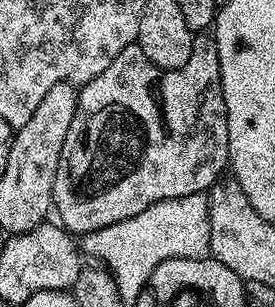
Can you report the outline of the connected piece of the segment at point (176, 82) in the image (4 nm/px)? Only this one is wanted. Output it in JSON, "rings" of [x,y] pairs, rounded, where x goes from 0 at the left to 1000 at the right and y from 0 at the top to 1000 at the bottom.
{"rings":[[[724,107],[705,117],[709,156],[695,166],[687,199],[658,225],[640,231],[589,231],[498,147],[440,160],[425,186],[411,186],[411,212],[382,225],[338,264],[298,274],[287,296],[280,355],[265,368],[265,407],[251,407],[251,433],[236,446],[236,472],[222,485],[222,524],[207,537],[207,577],[193,577],[193,664],[196,697],[211,723],[240,739],[247,752],[276,769],[298,772],[353,746],[382,746],[425,720],[455,720],[469,707],[498,707],[513,681],[542,681],[571,655],[640,648],[644,642],[687,642],[691,635],[731,635],[764,625],[775,599],[796,593],[829,541],[833,521],[833,407],[825,404],[825,358],[818,355],[818,316],[804,290],[804,212],[796,176],[778,124],[753,107]]]}

